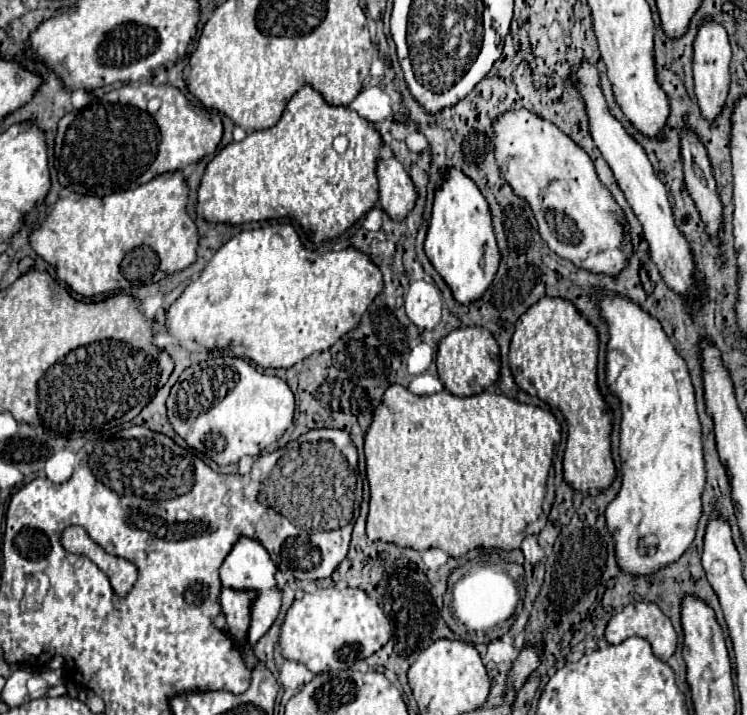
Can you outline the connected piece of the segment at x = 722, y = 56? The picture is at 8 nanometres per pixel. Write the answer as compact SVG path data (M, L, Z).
M705 21L695 39L693 75L695 75L695 95L699 101L699 109L707 121L717 119L717 115L725 107L729 93L729 61L731 61L731 47L729 47L727 31L713 21Z

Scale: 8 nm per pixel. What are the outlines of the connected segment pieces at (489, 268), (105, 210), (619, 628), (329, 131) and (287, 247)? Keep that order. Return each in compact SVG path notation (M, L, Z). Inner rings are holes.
M455 167L443 171L443 183L433 195L431 221L423 247L431 265L451 287L453 297L459 303L479 299L497 273L499 249L491 227L489 205L479 187Z
M179 171L157 175L145 185L103 199L69 193L57 199L43 221L39 221L39 227L35 223L29 243L39 257L55 267L57 277L75 293L97 297L111 291L125 291L131 283L121 275L119 265L125 253L139 245L151 247L159 257L153 283L189 267L197 259L199 235L185 205L187 183Z
M631 603L615 613L605 627L607 643L621 643L633 635L647 639L655 657L661 661L667 661L675 653L675 629L669 617L655 603Z
M305 85L289 99L277 125L263 131L253 131L239 143L229 143L207 163L201 185L197 189L195 211L207 223L231 225L291 217L303 227L313 243L335 239L345 233L357 219L361 219L379 199L375 175L379 147L381 137L369 121L361 119L349 107L327 105L311 85ZM337 135L345 135L349 139L349 147L341 155L331 145Z
M277 223L241 231L225 245L221 245L201 275L185 287L177 301L171 303L167 309L165 327L167 333L187 351L195 349L195 345L209 351L225 349L235 357L251 359L265 369L287 369L315 351L327 351L337 339L351 331L361 321L361 315L373 297L381 293L381 289L383 283L379 267L361 251L353 247L339 253L307 251L289 223ZM215 329L221 329L221 335L229 335L231 339L219 339Z

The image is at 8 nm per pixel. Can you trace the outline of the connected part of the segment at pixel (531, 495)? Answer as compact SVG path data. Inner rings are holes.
M479 325L457 327L439 341L437 371L439 371L439 379L447 391L439 391L433 395L415 395L407 387L393 385L393 387L387 387L381 407L377 407L377 411L373 411L373 423L369 425L369 431L365 433L365 463L367 463L367 481L369 481L369 491L371 491L369 515L367 515L367 537L389 541L399 547L411 547L417 551L437 547L451 557L461 557L467 551L477 549L477 547L487 547L487 549L499 547L499 549L507 549L507 551L519 549L521 541L527 535L537 535L547 523L547 515L543 513L545 483L547 483L547 473L551 469L551 457L555 451L555 443L561 439L561 425L557 423L557 419L553 417L551 411L545 411L535 405L519 403L501 393L485 391L489 385L495 385L497 377L499 377L499 347L497 347L493 335Z

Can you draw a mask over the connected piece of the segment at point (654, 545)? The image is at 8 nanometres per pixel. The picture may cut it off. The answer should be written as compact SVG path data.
M597 289L597 307L609 325L605 383L621 403L619 455L623 485L605 511L607 529L617 547L619 567L633 575L649 575L677 561L693 543L701 517L701 493L705 487L705 461L701 445L701 423L695 411L695 393L685 361L671 345L661 323L621 293Z

